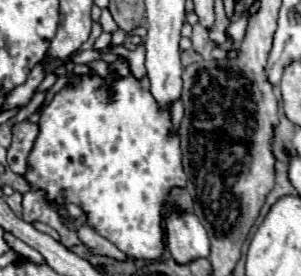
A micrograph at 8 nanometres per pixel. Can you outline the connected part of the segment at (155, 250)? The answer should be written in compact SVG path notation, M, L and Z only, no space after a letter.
M116 70L104 78L98 74L82 74L78 84L66 84L42 108L38 128L38 138L28 154L28 170L24 172L24 180L30 188L44 190L44 198L50 204L78 204L86 214L86 224L116 244L128 258L160 260L164 254L164 202L174 186L186 186L186 174L182 170L180 136L172 132L170 106L168 110L160 110L160 104L150 94L148 78L138 80L132 72L120 76Z

